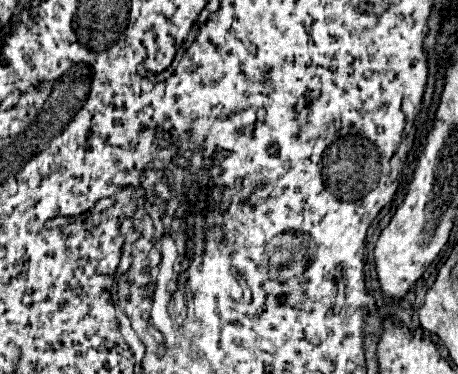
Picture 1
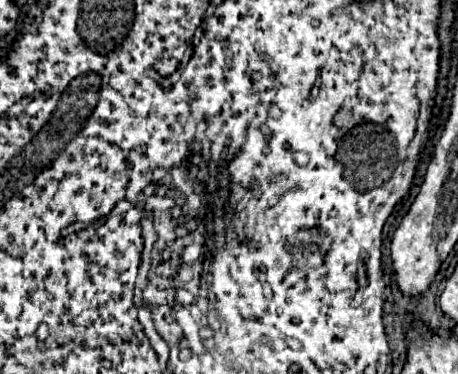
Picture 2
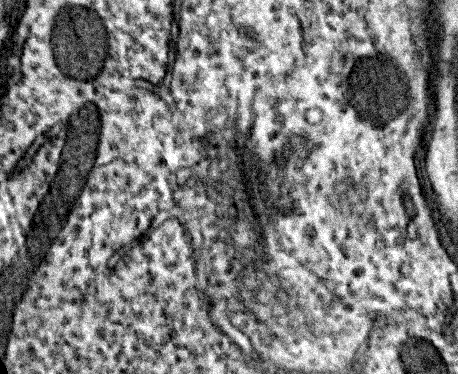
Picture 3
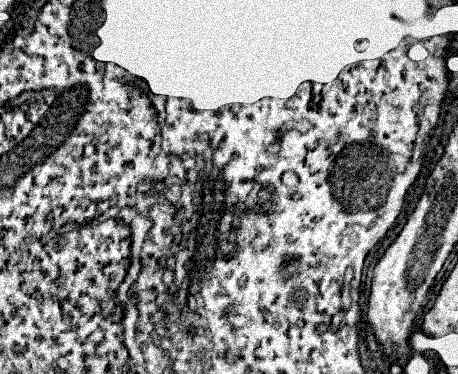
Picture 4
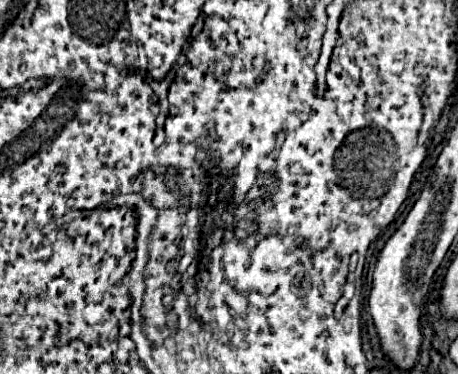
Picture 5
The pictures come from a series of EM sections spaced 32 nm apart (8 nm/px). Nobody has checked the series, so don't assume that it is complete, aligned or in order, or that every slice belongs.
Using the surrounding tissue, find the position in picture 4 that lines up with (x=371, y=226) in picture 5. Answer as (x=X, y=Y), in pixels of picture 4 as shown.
(x=369, y=239)

